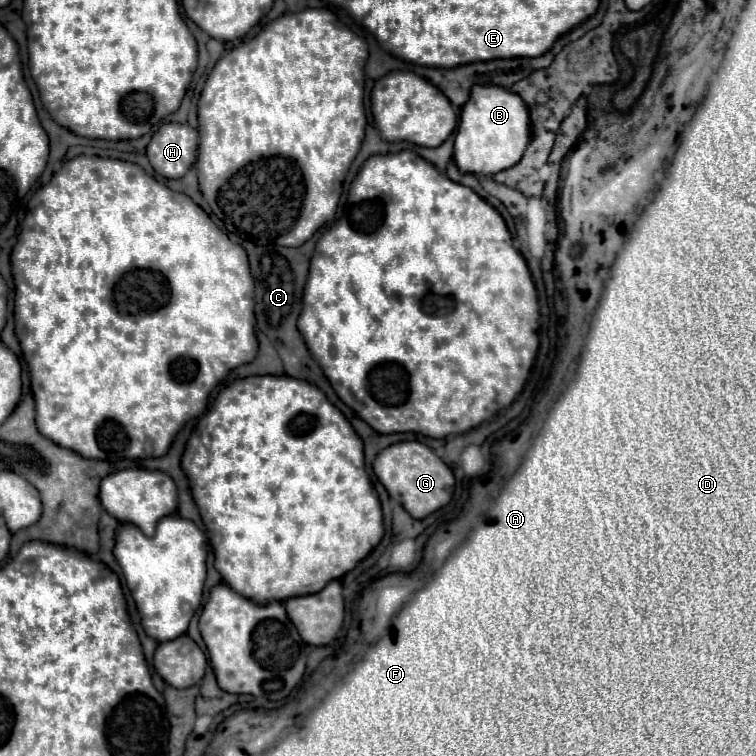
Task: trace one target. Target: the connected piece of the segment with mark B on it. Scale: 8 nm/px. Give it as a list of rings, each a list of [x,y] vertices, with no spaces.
[[[476,85],[468,103],[462,107],[460,125],[454,141],[454,161],[462,173],[492,177],[516,165],[530,143],[530,117],[524,101],[496,85]]]

